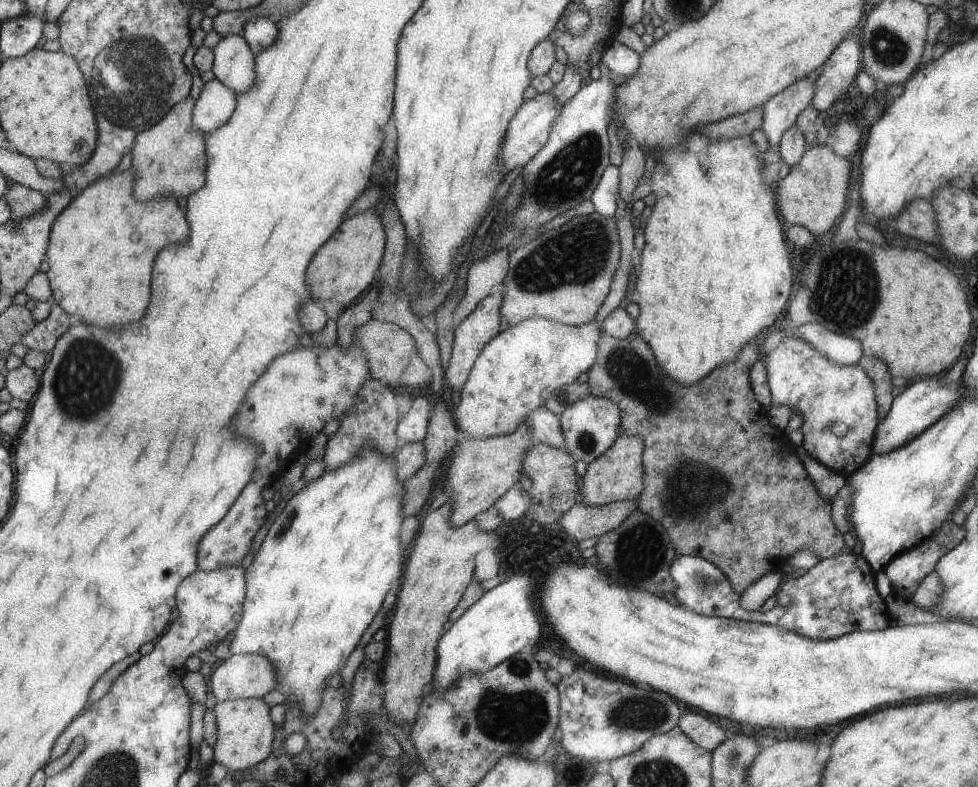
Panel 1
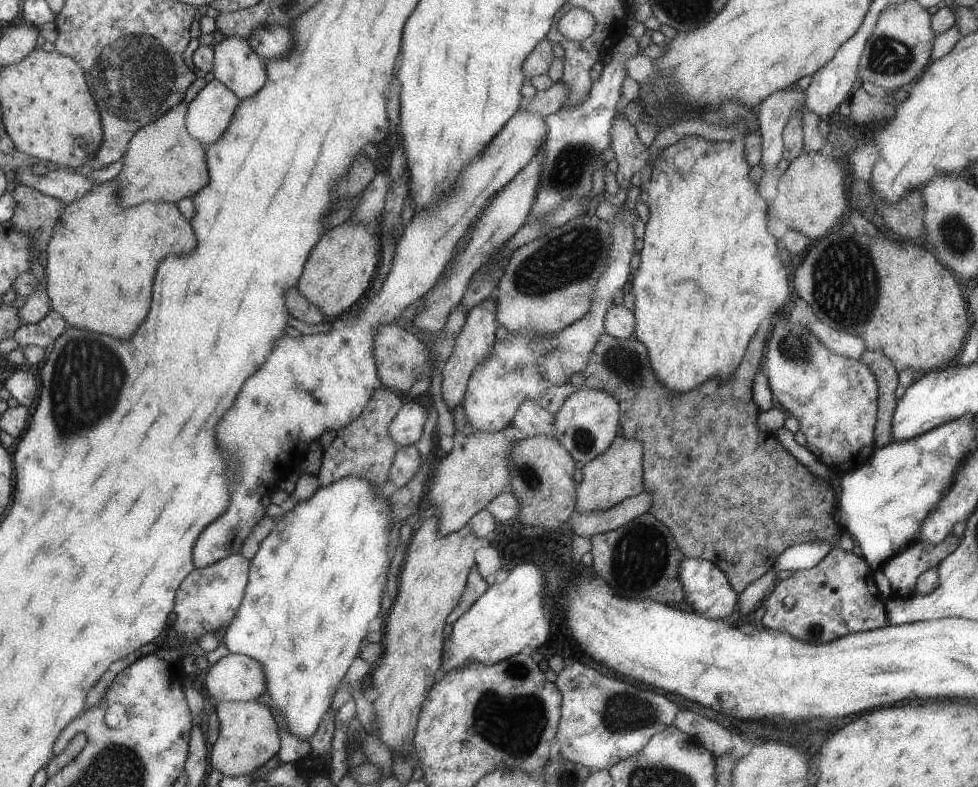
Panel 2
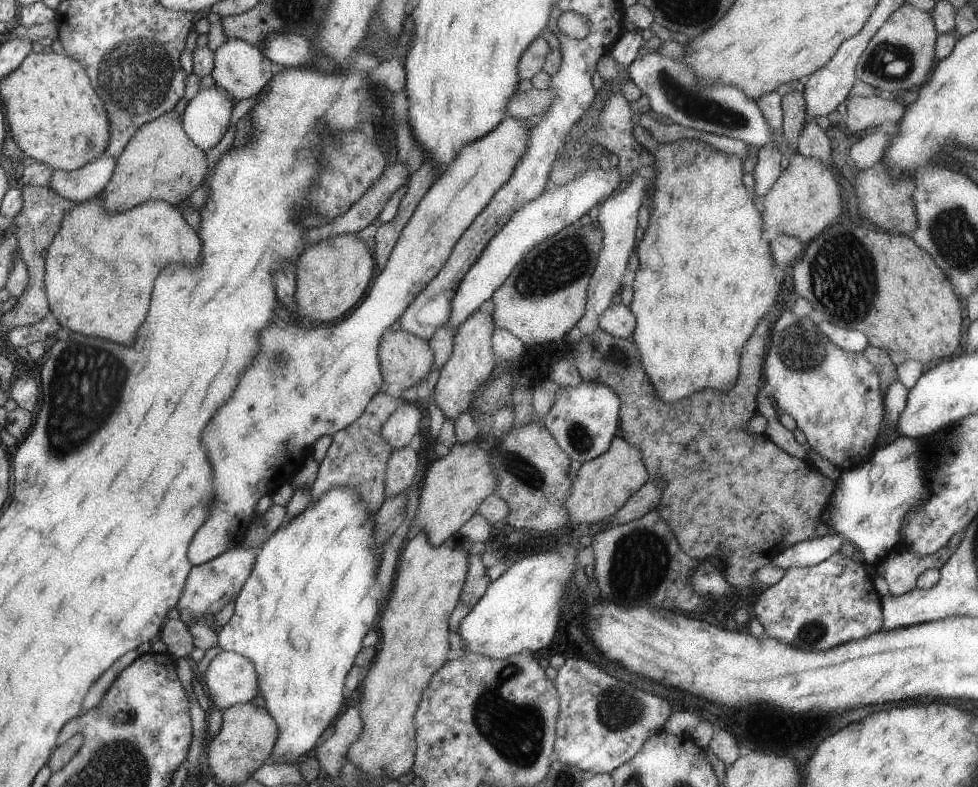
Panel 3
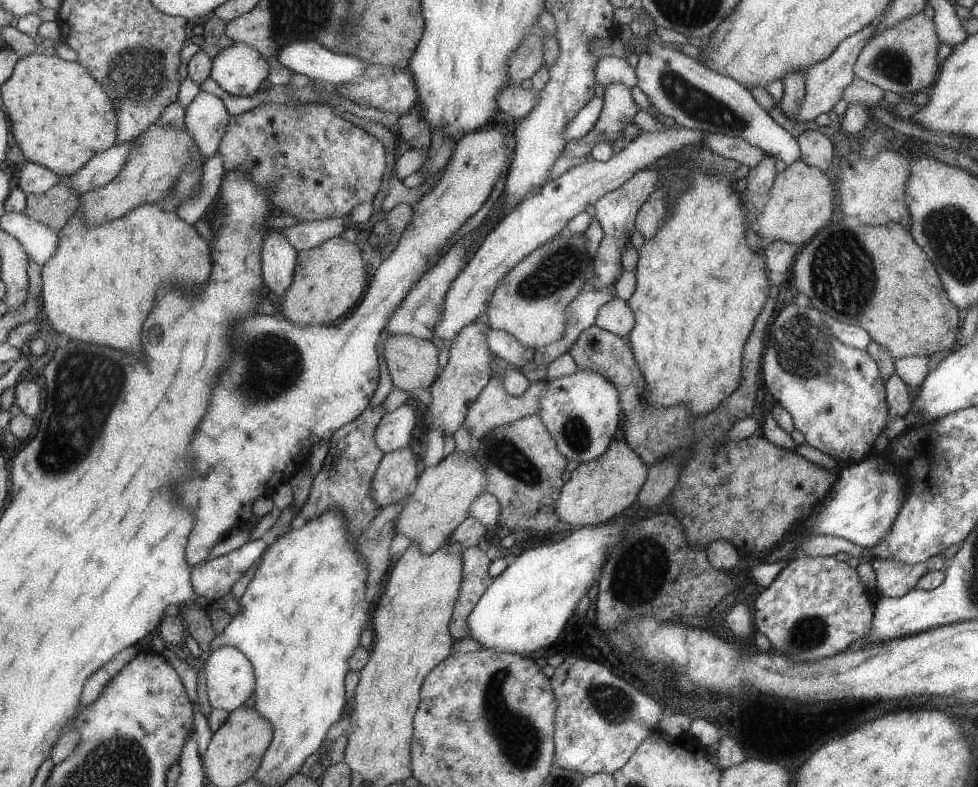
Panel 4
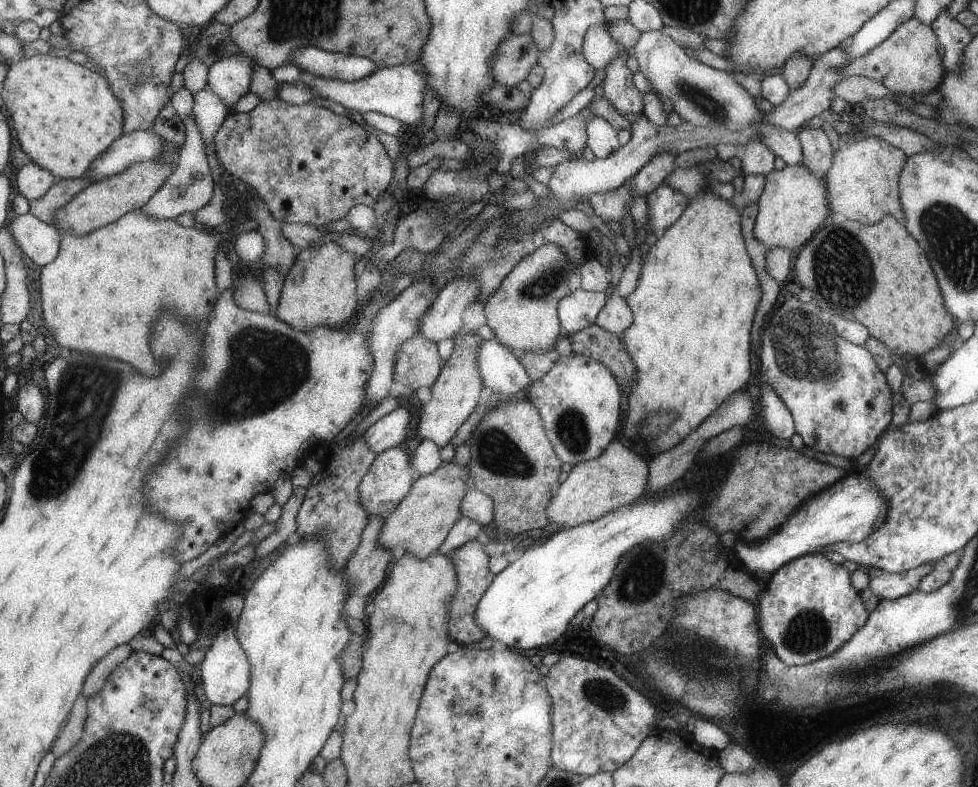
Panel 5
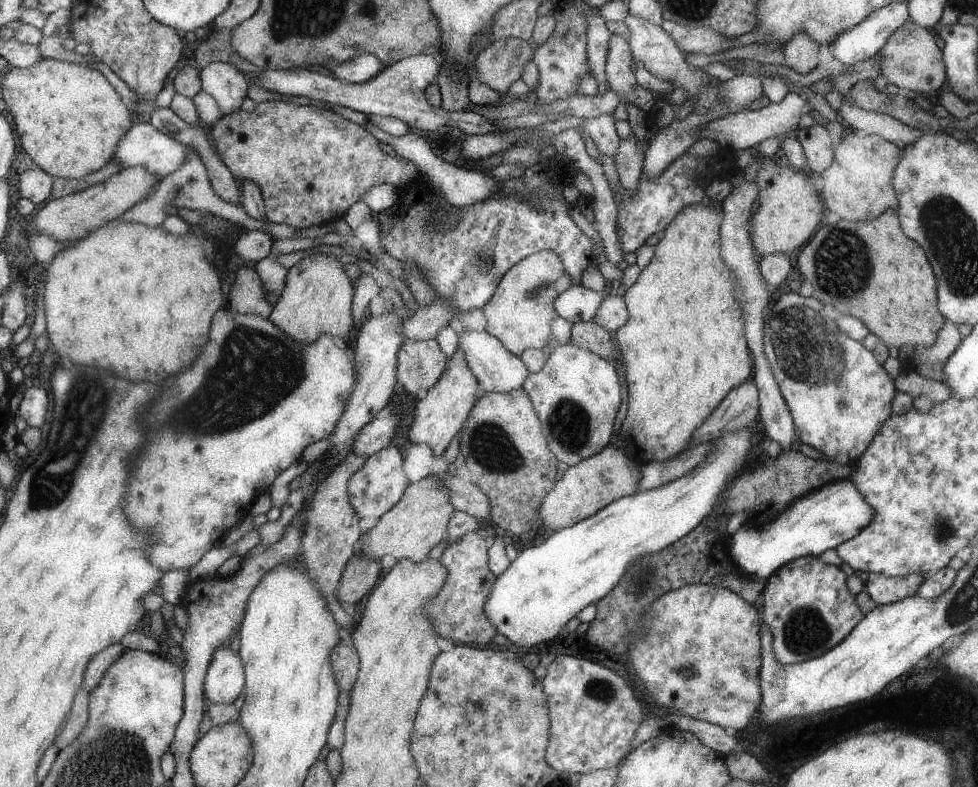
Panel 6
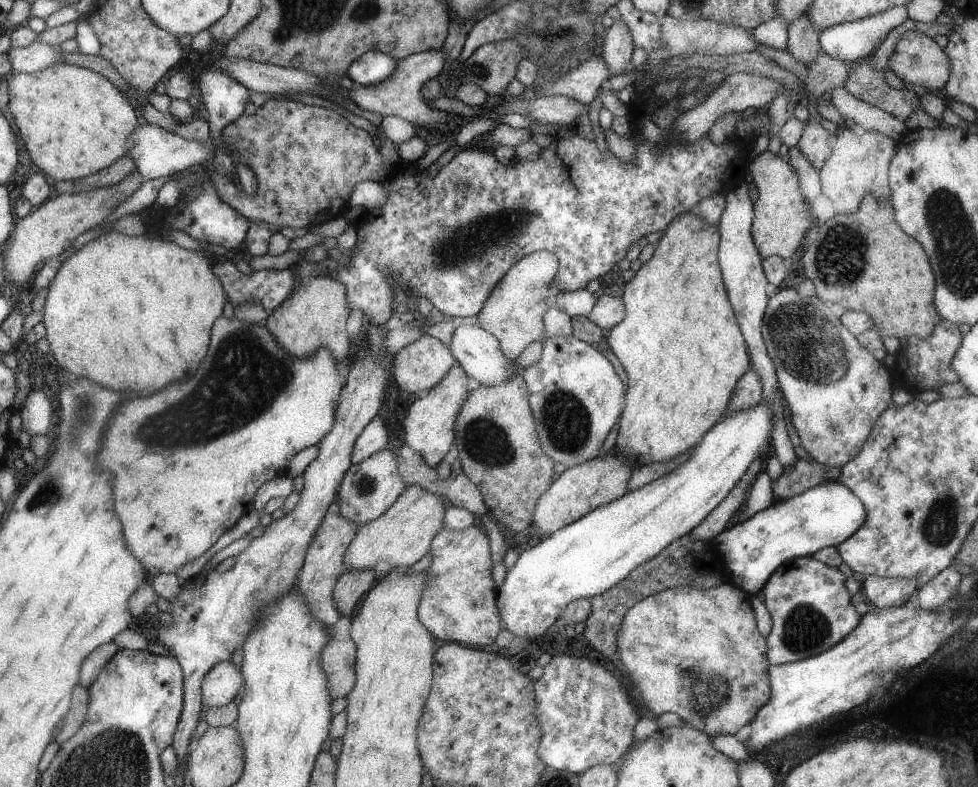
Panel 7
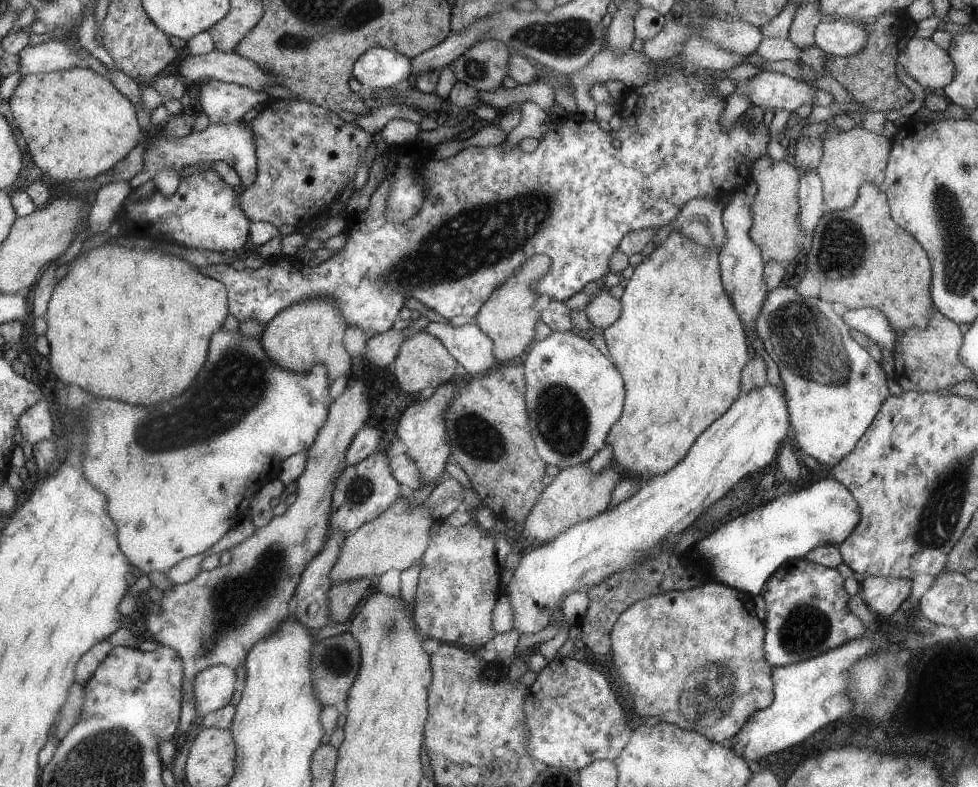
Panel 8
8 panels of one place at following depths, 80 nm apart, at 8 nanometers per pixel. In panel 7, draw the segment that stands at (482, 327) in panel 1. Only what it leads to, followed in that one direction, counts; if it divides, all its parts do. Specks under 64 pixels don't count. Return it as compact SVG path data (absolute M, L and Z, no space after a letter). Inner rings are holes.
M455 363L448 374L445 374L444 379L429 390L425 398L419 398L409 406L403 421L404 443L421 456L427 467L435 468L448 452L452 452L456 417L468 398L472 384L465 372Z

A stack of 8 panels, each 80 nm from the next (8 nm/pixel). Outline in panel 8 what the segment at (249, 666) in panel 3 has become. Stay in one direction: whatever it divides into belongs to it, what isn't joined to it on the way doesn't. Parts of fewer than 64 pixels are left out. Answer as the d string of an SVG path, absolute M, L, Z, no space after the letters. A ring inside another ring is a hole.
M211 665L196 674L193 684L194 703L197 703L200 718L228 704L234 691L235 673L231 667Z

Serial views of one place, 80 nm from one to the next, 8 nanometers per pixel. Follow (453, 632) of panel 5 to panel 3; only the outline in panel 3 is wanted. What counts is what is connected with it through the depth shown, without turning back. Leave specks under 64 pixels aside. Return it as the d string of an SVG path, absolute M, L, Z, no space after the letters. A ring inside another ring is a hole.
M472 555L468 558L468 572L464 580L464 586L460 592L460 598L449 617L449 630L458 633L459 621L475 606L475 603L486 586L490 583L486 573L486 566L479 555Z

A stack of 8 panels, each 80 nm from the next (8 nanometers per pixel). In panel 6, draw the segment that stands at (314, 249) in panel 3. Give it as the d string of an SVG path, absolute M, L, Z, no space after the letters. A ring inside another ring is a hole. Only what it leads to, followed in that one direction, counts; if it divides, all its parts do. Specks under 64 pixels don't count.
M325 253L309 254L295 262L285 274L284 287L269 313L269 322L285 332L299 344L311 344L321 334L329 334L337 340L347 340L351 326L351 294L353 286L343 272L345 258Z

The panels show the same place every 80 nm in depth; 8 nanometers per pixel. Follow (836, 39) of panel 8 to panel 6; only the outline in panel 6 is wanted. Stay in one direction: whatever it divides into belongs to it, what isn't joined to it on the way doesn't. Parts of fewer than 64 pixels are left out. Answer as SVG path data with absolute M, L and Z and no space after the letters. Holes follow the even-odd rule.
M891 2L863 18L852 29L840 33L827 49L841 64L860 64L862 60L873 57L887 37L908 21L906 3Z

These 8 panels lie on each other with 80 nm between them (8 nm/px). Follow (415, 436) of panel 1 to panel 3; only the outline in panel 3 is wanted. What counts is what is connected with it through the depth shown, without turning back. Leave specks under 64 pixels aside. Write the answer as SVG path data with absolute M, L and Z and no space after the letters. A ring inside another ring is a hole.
M403 402L384 422L383 429L380 430L381 436L393 449L407 447L407 444L410 444L409 440L419 428L419 420L421 412L415 406Z

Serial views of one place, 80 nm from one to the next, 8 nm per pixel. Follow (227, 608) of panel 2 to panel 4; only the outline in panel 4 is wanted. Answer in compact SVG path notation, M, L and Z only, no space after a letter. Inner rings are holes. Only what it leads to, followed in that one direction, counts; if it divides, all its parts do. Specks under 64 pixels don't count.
M262 539L249 540L224 556L193 565L193 592L216 605L216 601L230 592L233 584L260 558L266 547Z

